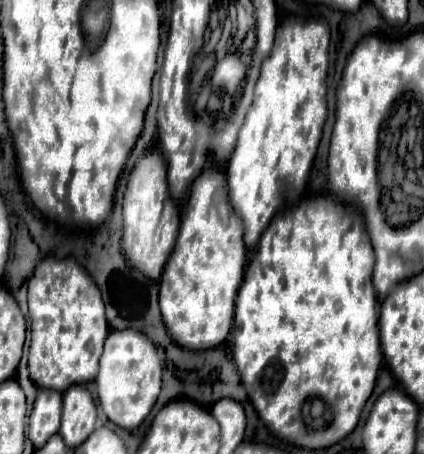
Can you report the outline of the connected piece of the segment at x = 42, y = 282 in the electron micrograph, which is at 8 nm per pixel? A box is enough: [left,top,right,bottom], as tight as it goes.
[28,258,108,392]

